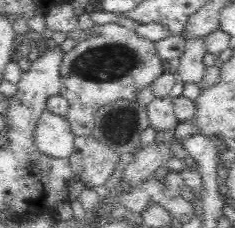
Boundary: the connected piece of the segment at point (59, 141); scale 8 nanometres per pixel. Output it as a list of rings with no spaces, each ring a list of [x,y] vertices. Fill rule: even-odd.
[[[47,109],[34,132],[37,149],[54,160],[69,159],[74,150],[75,137],[66,119],[55,116]]]

